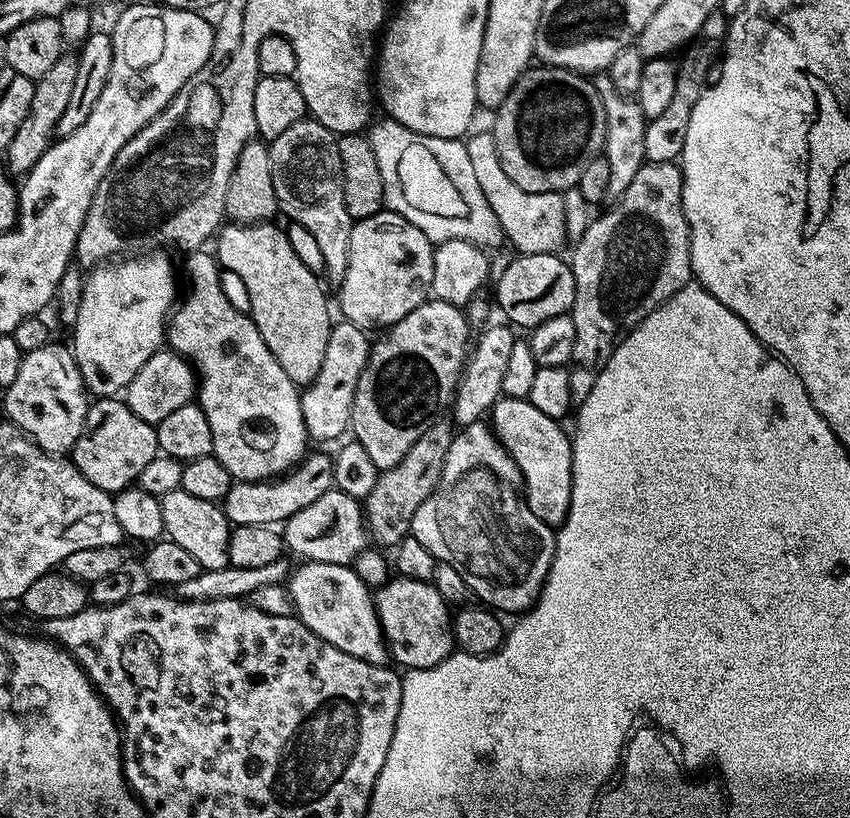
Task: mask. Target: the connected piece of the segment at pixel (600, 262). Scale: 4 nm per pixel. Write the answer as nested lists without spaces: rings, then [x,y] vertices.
[[[676,162],[645,163],[642,170],[630,182],[626,194],[615,201],[609,212],[601,214],[597,220],[588,224],[588,229],[580,236],[576,249],[570,255],[572,273],[576,283],[576,293],[570,313],[574,322],[574,354],[570,361],[570,398],[573,405],[586,402],[598,374],[614,354],[619,344],[655,308],[660,308],[674,294],[689,287],[693,279],[690,262],[690,226],[682,206],[682,186],[684,174],[681,165]]]

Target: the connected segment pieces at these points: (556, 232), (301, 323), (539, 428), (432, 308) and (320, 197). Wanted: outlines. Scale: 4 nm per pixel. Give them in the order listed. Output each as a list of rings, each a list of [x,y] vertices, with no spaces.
[[[484,130],[471,139],[469,137],[466,143],[477,181],[509,244],[511,242],[521,255],[559,253],[566,240],[565,197],[559,192],[532,192],[515,185],[502,168],[497,156],[497,144],[490,130]]]
[[[225,223],[215,237],[214,255],[225,273],[233,272],[244,283],[254,326],[258,326],[270,354],[278,358],[278,366],[297,386],[306,386],[322,370],[334,317],[328,313],[328,296],[320,285],[321,277],[302,266],[290,247],[287,231],[274,225]]]
[[[504,396],[496,401],[490,413],[490,427],[499,440],[500,445],[508,451],[510,458],[520,470],[522,495],[528,501],[528,508],[542,522],[553,526],[563,524],[570,510],[570,494],[572,493],[572,440],[563,432],[561,421],[546,418],[542,410],[537,410],[526,398],[510,398]]]
[[[429,298],[424,303],[419,304],[414,310],[410,310],[410,314],[406,314],[406,318],[402,318],[391,328],[383,333],[384,336],[380,341],[371,345],[368,353],[368,361],[362,370],[362,374],[358,378],[358,386],[354,394],[354,406],[352,407],[352,422],[350,425],[351,435],[364,447],[366,454],[370,454],[370,459],[373,460],[374,466],[378,470],[385,468],[393,468],[398,466],[398,462],[402,462],[402,458],[406,458],[406,450],[410,450],[410,446],[414,446],[414,442],[418,442],[418,438],[422,438],[422,430],[426,430],[437,420],[441,419],[442,413],[440,412],[449,407],[452,402],[452,397],[456,395],[456,386],[460,382],[460,373],[464,370],[464,365],[470,356],[470,338],[468,342],[468,331],[470,325],[468,318],[463,307],[451,304],[450,302],[442,302],[435,298]]]
[[[305,118],[294,122],[290,130],[278,134],[268,144],[270,154],[270,174],[274,178],[274,194],[276,206],[281,213],[285,212],[289,221],[306,226],[318,246],[322,250],[324,259],[324,272],[333,282],[343,280],[346,274],[346,266],[350,258],[350,230],[353,221],[346,210],[346,198],[344,197],[344,179],[342,178],[342,158],[338,158],[337,133],[331,132],[326,126],[322,126],[316,120]]]

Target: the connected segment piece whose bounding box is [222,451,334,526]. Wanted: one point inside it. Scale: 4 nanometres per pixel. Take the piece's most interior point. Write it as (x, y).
(250, 502)

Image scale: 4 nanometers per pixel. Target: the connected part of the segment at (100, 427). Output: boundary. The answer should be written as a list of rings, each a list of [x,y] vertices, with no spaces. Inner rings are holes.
[[[96,398],[88,405],[82,434],[72,447],[70,459],[91,484],[103,492],[115,494],[133,487],[139,481],[142,470],[146,470],[157,454],[158,438],[153,425],[142,422],[142,418],[138,418],[123,399]]]

